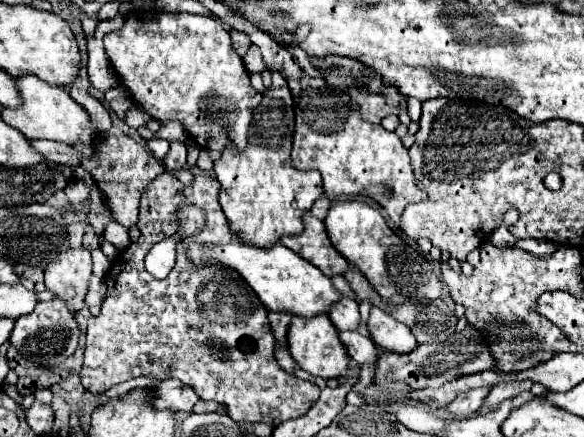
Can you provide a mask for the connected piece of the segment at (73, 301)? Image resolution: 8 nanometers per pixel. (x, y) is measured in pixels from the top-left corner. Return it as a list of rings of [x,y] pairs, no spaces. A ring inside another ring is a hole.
[[[67,249],[55,257],[45,269],[45,287],[57,299],[69,305],[71,313],[85,307],[85,295],[91,279],[91,253],[81,249]]]

